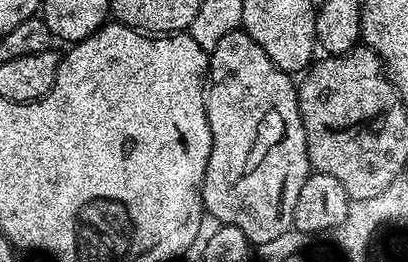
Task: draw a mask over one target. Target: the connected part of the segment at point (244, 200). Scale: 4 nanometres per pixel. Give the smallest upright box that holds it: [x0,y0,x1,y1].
[203,32,309,246]

